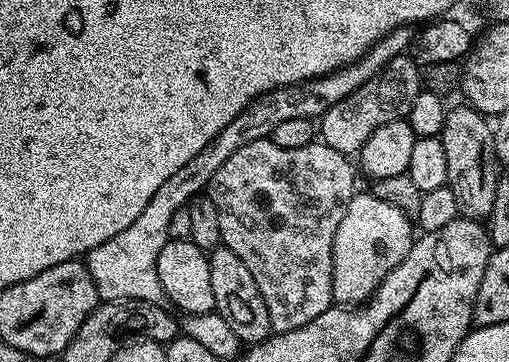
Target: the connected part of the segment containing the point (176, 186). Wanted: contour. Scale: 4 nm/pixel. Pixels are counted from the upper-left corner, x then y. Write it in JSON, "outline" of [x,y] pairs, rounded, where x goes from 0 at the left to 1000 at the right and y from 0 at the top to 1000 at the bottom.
{"outline":[[[807,75],[776,77],[766,83],[743,113],[711,160],[682,177],[678,188],[668,188],[660,199],[650,199],[639,210],[627,210],[615,221],[595,221],[591,232],[572,232],[560,243],[542,243],[536,254],[527,254],[513,265],[503,285],[493,287],[436,370],[420,378],[393,423],[387,425],[342,492],[334,492],[303,536],[279,586],[248,630],[240,646],[224,646],[216,669],[204,669],[200,680],[189,680],[169,702],[169,727],[177,757],[185,768],[189,796],[196,807],[198,831],[204,834],[269,834],[283,829],[285,843],[314,840],[322,829],[318,779],[310,779],[310,702],[318,702],[318,680],[326,680],[330,660],[330,627],[342,605],[342,591],[350,591],[354,575],[367,575],[369,564],[395,539],[407,522],[411,503],[428,481],[428,467],[460,414],[475,414],[491,392],[528,384],[538,359],[538,348],[562,337],[568,326],[601,326],[619,334],[635,320],[648,293],[664,293],[672,271],[695,260],[703,238],[719,238],[735,204],[743,204],[774,160],[796,152],[809,130],[809,102],[813,97]]]}

